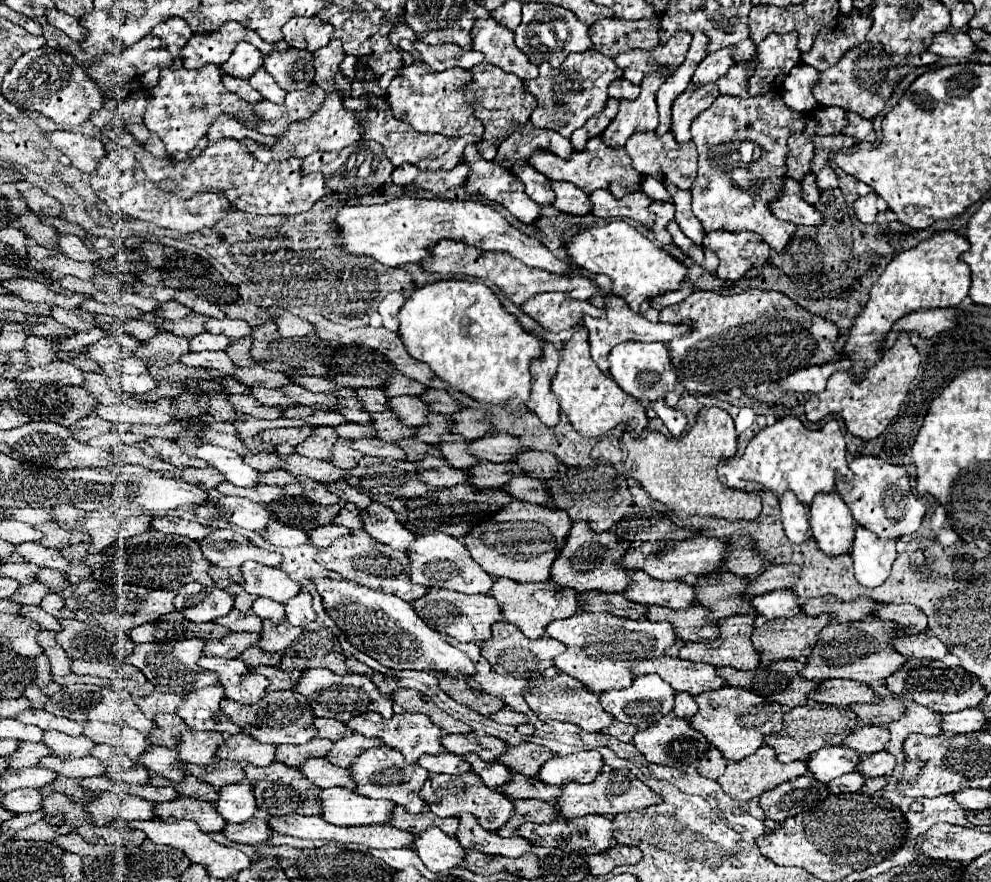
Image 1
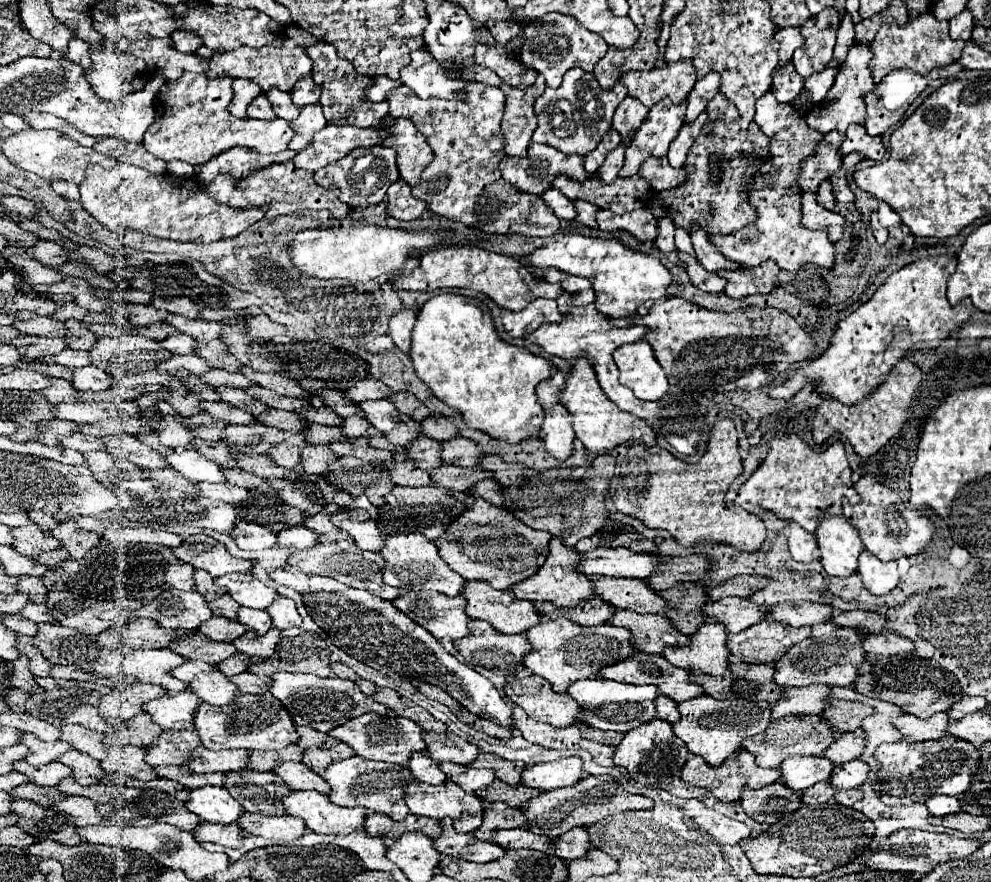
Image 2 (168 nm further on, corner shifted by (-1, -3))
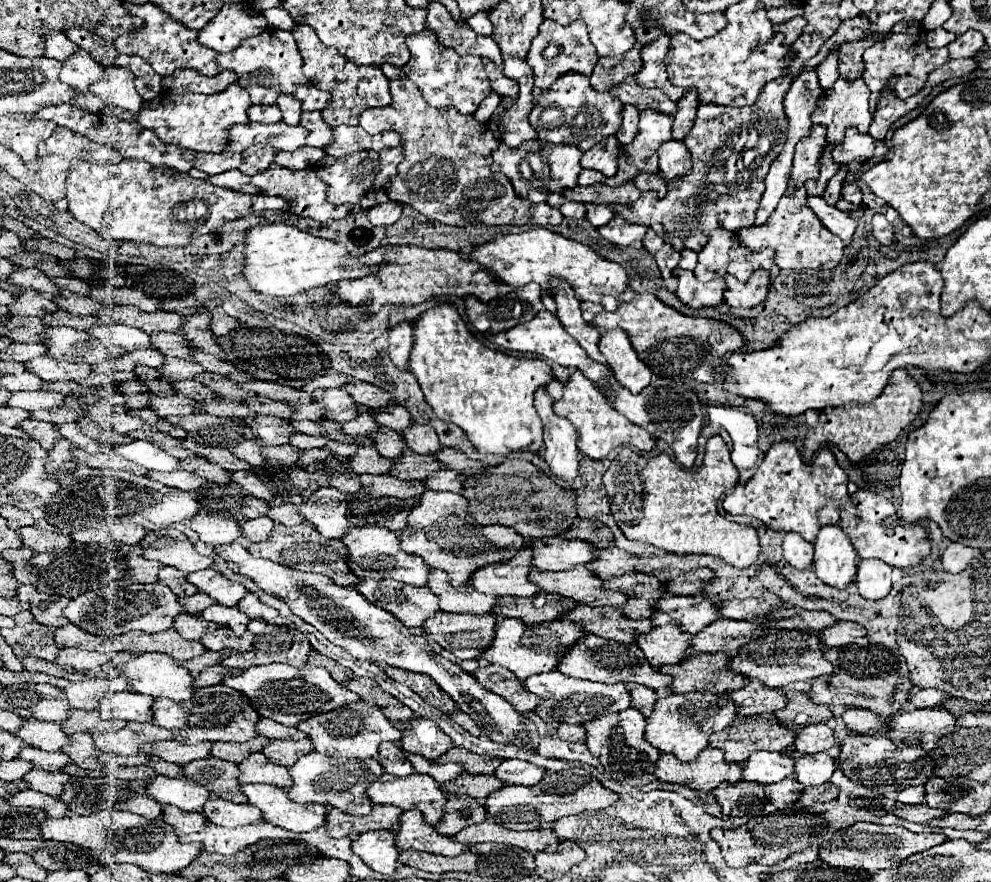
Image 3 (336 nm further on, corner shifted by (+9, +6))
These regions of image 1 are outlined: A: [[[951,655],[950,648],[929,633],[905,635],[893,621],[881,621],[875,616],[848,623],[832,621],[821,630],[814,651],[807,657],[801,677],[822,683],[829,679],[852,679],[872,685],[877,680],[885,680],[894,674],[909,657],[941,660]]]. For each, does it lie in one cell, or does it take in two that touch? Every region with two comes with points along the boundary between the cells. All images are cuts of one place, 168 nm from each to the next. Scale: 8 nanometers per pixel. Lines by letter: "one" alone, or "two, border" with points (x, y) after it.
A: two, border (905, 635), (899, 636), (891, 646), (908, 657)

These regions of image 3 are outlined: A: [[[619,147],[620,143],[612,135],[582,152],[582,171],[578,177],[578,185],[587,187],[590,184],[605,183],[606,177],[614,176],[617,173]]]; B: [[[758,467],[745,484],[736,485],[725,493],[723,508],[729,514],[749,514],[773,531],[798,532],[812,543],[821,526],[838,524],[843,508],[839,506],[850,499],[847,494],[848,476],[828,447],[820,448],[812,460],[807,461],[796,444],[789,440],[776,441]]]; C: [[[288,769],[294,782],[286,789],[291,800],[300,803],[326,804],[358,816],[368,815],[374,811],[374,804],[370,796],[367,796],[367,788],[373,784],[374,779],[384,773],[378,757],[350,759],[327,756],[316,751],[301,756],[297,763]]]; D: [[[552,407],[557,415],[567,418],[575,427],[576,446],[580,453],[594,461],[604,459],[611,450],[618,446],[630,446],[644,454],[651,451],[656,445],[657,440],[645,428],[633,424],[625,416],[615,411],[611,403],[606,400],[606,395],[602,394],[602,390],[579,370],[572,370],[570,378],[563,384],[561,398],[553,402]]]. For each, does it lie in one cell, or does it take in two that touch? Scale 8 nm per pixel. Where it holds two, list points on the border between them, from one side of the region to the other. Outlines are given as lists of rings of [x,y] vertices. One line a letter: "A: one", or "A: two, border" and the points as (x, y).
A: two, border (582, 169), (597, 169), (606, 176)
B: one
C: one
D: one

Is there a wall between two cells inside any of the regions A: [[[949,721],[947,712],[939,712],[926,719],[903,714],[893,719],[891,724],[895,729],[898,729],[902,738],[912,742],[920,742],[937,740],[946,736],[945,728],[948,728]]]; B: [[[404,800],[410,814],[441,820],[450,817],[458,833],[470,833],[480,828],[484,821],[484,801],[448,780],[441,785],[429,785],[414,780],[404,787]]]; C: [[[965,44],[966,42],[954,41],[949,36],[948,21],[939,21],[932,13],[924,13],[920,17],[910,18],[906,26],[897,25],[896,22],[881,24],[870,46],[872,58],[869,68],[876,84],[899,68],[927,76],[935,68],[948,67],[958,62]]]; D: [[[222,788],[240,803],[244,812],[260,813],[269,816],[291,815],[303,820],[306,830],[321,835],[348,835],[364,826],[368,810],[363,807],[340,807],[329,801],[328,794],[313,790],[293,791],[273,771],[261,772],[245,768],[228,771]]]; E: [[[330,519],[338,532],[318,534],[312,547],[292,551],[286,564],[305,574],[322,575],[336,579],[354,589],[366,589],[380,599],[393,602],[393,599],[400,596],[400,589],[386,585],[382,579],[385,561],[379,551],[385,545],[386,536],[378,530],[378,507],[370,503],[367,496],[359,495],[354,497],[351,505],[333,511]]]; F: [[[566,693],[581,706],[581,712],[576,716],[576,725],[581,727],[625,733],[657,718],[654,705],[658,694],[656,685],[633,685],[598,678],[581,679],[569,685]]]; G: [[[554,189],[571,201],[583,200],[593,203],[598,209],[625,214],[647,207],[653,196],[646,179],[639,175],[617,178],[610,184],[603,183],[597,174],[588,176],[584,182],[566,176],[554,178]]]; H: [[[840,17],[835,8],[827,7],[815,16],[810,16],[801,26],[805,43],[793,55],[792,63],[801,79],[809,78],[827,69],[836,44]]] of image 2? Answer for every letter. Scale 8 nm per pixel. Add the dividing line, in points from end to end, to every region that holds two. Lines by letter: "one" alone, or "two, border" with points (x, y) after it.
A: one
B: one
C: one
D: two, border (291, 792), (285, 794), (279, 800), (285, 813)
E: two, border (338, 531), (344, 531), (359, 548), (378, 552)
F: one
G: one
H: one

